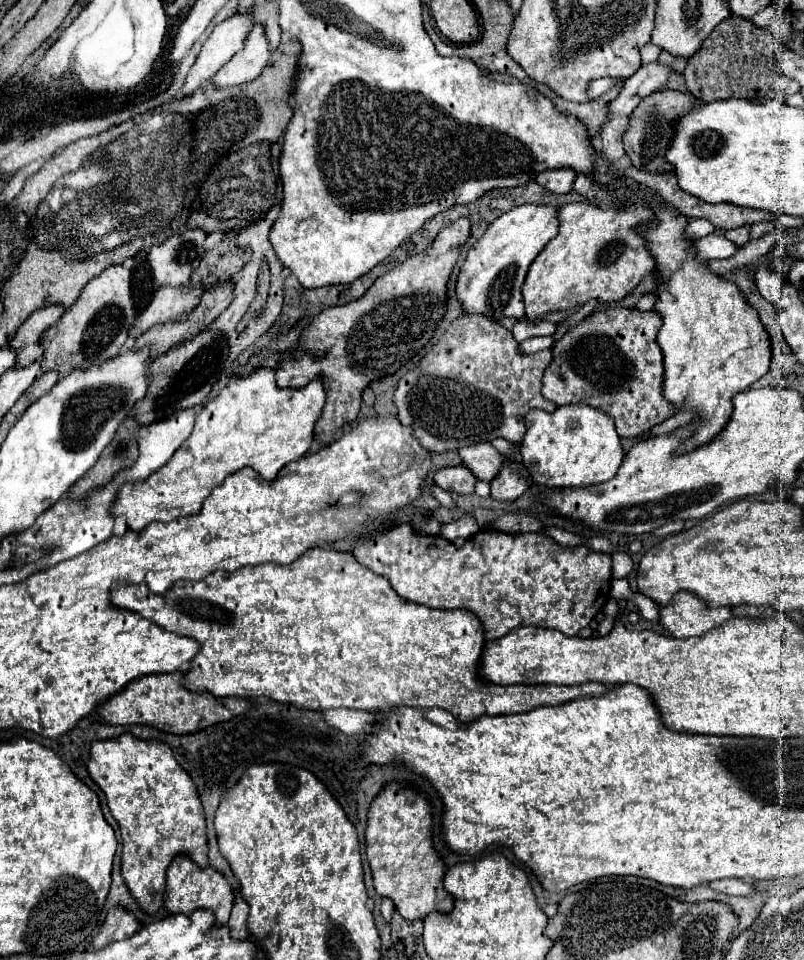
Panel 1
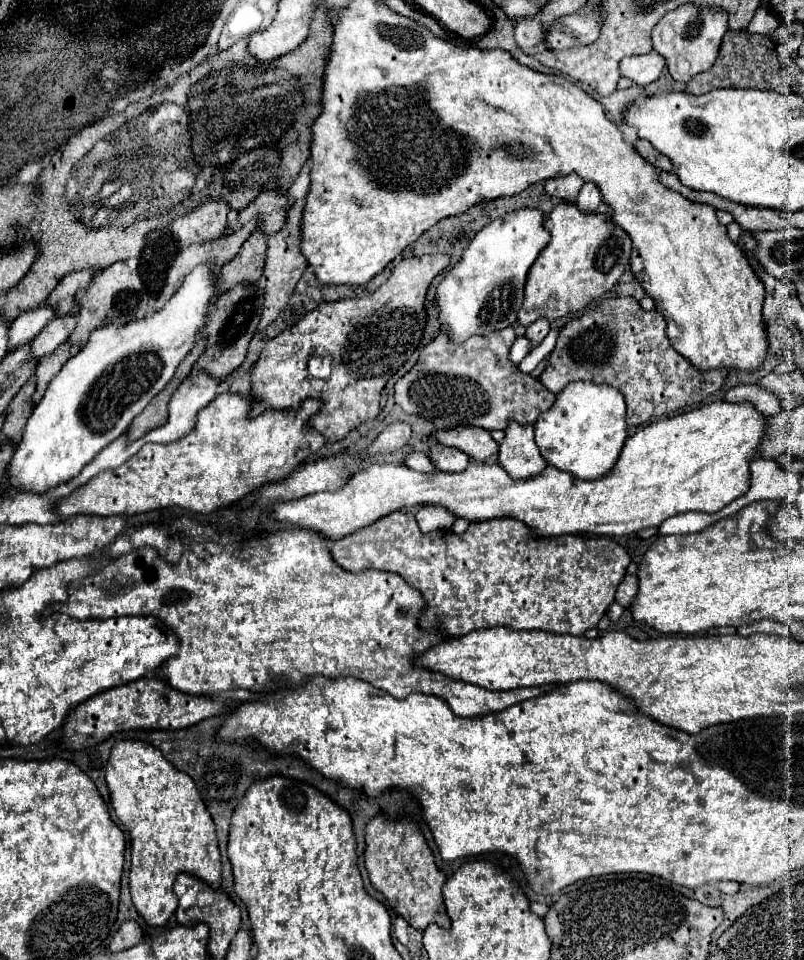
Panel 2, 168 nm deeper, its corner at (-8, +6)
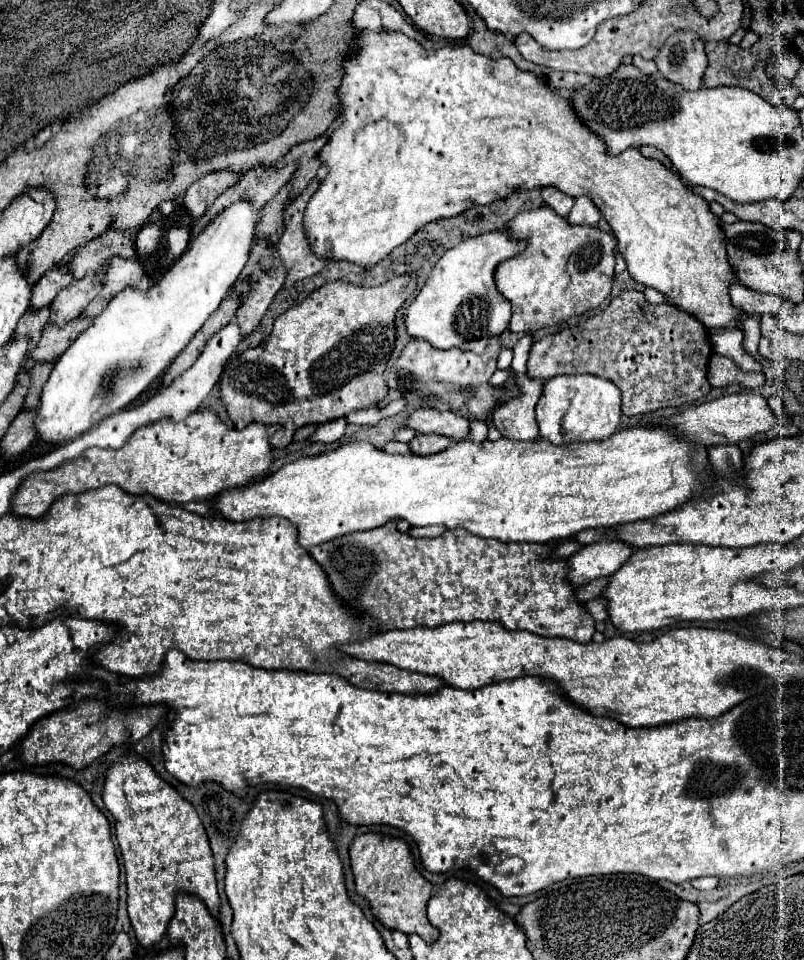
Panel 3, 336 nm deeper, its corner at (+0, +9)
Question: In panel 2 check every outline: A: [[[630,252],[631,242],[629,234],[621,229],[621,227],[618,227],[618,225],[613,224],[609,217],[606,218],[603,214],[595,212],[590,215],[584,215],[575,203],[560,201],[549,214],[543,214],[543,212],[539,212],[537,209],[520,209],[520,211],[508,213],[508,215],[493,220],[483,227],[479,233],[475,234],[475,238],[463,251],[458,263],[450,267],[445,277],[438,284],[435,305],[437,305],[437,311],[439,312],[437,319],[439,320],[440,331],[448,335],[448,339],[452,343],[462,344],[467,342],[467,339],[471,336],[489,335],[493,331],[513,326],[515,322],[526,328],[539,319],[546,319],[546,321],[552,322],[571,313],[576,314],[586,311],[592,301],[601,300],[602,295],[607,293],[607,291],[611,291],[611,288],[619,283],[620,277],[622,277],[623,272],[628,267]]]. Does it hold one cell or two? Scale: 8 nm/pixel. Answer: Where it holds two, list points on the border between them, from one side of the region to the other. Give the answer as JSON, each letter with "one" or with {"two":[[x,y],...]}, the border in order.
{"A":{"two":[[546,214],[542,224],[550,237],[528,268],[523,299],[517,311],[518,321]]}}

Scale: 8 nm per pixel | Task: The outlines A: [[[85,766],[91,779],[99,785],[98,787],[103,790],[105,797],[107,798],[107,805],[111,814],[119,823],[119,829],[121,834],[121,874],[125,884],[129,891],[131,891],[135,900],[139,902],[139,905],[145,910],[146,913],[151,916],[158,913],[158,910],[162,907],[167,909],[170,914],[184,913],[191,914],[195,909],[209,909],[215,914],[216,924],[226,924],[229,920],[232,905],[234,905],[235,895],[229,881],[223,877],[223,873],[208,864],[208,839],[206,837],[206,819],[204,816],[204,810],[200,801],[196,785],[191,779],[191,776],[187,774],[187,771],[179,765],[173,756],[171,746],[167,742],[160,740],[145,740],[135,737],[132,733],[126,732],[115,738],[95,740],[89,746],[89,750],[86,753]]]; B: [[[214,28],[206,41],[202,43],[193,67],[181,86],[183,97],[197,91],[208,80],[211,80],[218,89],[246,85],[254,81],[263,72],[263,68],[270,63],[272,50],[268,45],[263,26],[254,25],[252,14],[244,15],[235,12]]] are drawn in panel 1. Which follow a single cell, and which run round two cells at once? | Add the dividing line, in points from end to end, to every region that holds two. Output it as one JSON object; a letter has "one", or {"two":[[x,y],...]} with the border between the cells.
{"A":{"two":[[207,863],[200,866],[186,853],[180,852],[169,863],[165,872],[163,906]]},"B":{"two":[[254,25],[246,34],[243,45],[211,80]]}}

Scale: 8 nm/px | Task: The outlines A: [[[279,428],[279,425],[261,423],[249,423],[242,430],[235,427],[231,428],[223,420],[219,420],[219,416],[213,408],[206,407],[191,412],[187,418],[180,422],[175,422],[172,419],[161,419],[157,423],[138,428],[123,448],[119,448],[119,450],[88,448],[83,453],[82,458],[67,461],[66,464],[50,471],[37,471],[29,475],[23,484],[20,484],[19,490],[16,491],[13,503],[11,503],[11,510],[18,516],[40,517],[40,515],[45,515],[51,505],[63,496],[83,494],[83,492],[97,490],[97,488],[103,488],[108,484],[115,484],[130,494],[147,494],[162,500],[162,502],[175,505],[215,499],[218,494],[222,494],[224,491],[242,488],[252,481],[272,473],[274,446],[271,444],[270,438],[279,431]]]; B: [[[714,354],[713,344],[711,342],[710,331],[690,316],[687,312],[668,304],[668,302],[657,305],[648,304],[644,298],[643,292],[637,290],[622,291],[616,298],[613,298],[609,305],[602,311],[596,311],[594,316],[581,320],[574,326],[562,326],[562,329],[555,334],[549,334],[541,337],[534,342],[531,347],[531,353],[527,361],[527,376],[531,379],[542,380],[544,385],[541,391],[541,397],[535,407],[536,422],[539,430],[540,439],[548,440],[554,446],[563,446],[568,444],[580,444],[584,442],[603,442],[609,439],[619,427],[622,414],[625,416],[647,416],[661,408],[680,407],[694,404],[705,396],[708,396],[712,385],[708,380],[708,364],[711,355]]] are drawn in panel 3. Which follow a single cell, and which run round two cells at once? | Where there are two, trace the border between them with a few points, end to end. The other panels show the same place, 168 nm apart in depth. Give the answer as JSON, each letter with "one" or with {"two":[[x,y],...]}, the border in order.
{"A":"one","B":{"two":[[543,382],[546,379],[561,374],[591,373],[605,377],[620,392],[622,413]]}}

